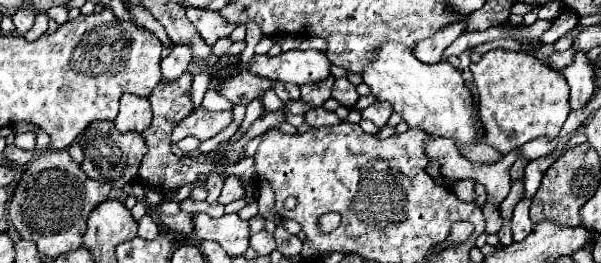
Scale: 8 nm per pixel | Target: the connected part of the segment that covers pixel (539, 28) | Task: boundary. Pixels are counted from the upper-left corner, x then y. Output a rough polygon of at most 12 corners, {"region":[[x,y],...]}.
{"region":[[536,21],[520,31],[508,29],[506,33],[516,39],[540,37],[552,21]]}

